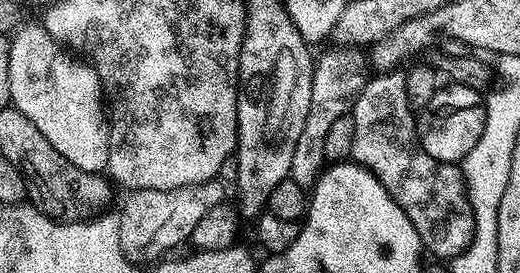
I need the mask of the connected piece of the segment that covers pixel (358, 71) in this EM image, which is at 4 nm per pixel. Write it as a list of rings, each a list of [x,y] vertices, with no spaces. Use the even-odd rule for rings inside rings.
[[[329,49],[321,56],[317,56],[314,64],[314,80],[312,81],[312,101],[308,105],[308,118],[304,121],[304,129],[300,129],[300,138],[296,140],[296,149],[292,152],[292,165],[290,166],[290,179],[296,185],[307,189],[313,188],[319,175],[327,166],[324,157],[324,141],[328,138],[328,128],[339,117],[351,114],[354,102],[368,79],[367,62],[358,49]]]

